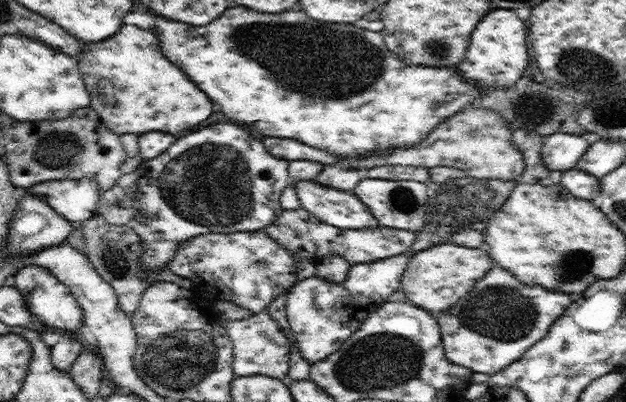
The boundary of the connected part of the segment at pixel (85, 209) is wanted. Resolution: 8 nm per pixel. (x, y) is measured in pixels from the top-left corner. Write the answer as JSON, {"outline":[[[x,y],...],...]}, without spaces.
{"outline":[[[94,178],[50,180],[26,187],[26,192],[46,200],[50,207],[73,223],[80,223],[96,215],[96,206],[103,191]]]}

